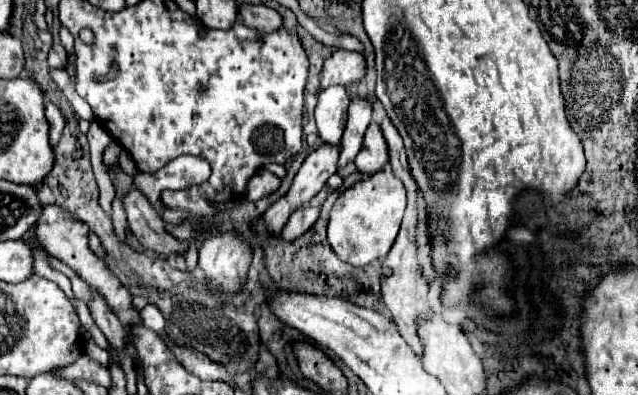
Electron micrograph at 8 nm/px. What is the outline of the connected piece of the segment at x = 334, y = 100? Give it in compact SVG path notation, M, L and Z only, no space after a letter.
M342 85L328 87L318 95L316 105L316 125L324 145L340 143L340 137L346 127L346 109L350 101Z

